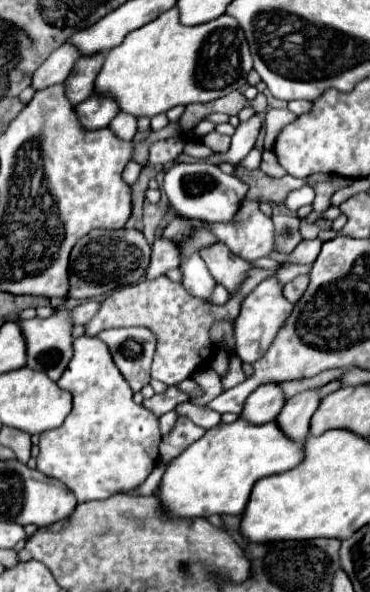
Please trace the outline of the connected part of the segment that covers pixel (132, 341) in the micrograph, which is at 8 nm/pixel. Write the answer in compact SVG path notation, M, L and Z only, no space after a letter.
M106 329L98 337L110 347L114 363L132 391L140 391L150 383L150 365L156 351L156 337L150 329Z

